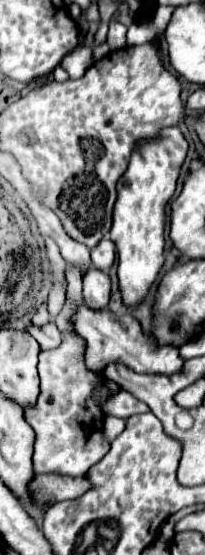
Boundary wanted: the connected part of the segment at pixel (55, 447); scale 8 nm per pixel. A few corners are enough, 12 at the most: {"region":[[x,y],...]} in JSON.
{"region":[[84,338],[40,352],[34,472],[84,476],[108,416],[148,406],[84,364]]}

